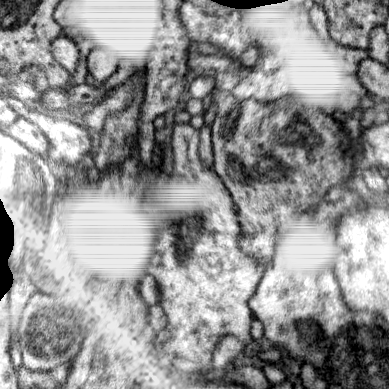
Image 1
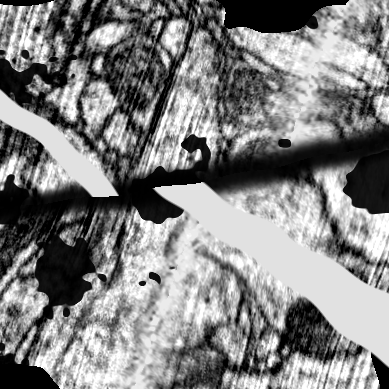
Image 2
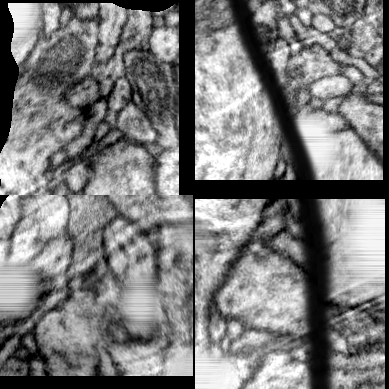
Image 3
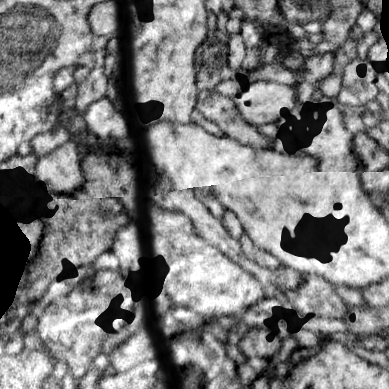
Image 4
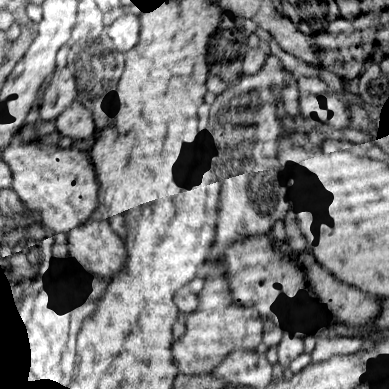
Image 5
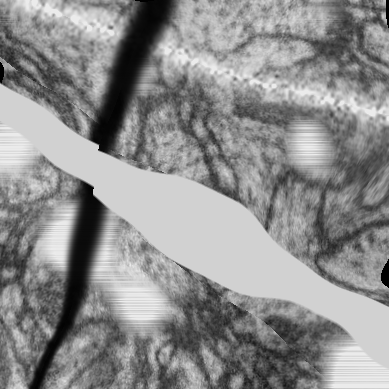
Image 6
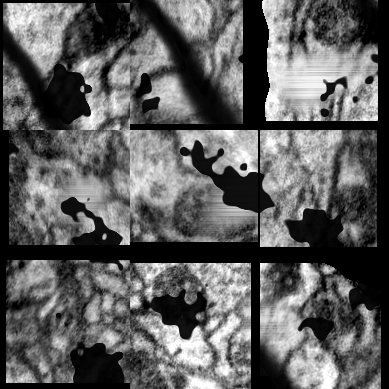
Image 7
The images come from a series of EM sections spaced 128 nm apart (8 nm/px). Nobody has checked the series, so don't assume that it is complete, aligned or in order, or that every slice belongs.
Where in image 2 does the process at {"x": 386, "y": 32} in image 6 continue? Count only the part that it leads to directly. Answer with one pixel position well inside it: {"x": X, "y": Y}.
{"x": 288, "y": 53}

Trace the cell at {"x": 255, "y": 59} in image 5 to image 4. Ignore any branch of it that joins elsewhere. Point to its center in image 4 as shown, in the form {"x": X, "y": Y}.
{"x": 237, "y": 49}

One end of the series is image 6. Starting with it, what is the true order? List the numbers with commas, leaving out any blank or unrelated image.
6, 1, 7, 2, 5, 3, 4

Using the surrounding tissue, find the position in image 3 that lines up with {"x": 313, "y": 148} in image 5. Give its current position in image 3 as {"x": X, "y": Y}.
{"x": 345, "y": 118}

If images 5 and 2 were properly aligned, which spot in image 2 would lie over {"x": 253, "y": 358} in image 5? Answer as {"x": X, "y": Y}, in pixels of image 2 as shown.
{"x": 227, "y": 329}

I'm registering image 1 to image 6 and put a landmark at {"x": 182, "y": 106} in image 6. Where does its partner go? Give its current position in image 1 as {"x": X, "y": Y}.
{"x": 186, "y": 150}

